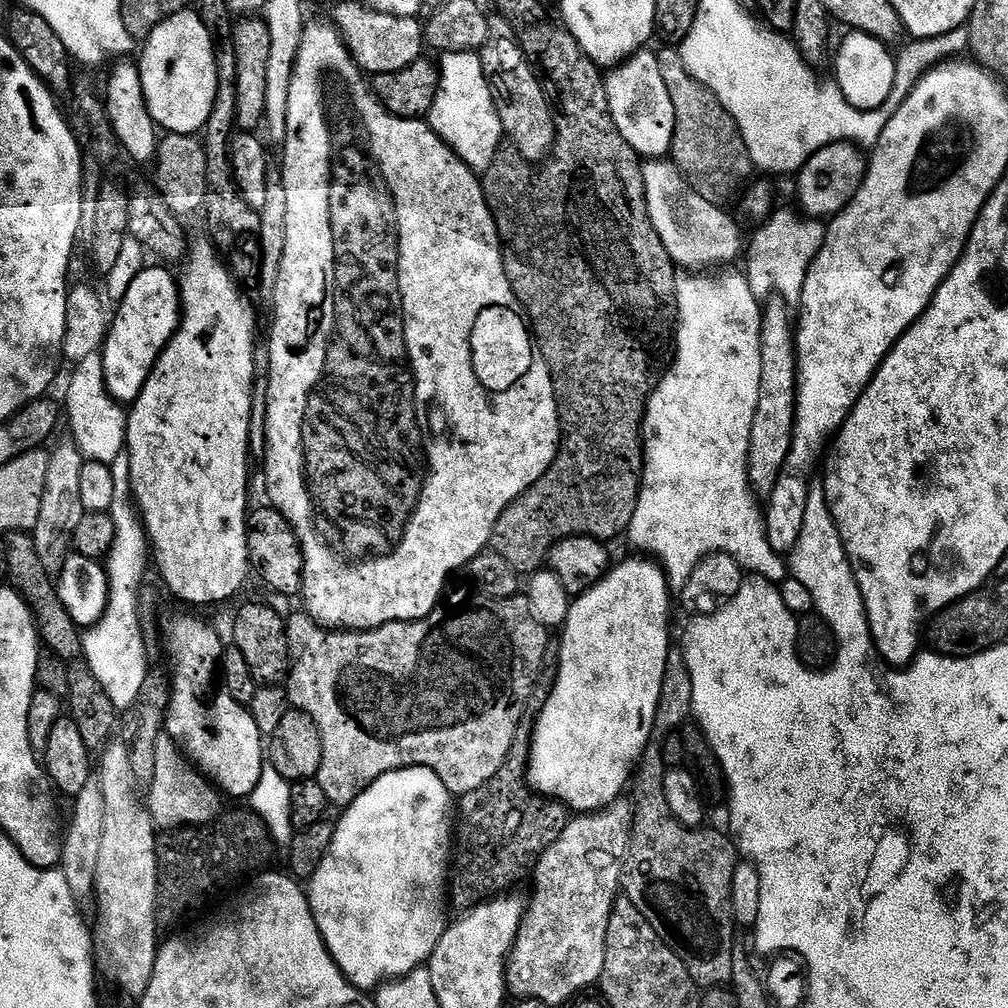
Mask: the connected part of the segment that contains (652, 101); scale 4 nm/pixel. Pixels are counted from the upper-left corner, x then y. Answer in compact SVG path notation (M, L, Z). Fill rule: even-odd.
M655 51L633 52L623 62L607 73L602 87L608 96L608 114L612 125L622 134L624 141L640 158L664 158L671 153L674 134L674 110L669 91L662 82L662 70L658 66Z

